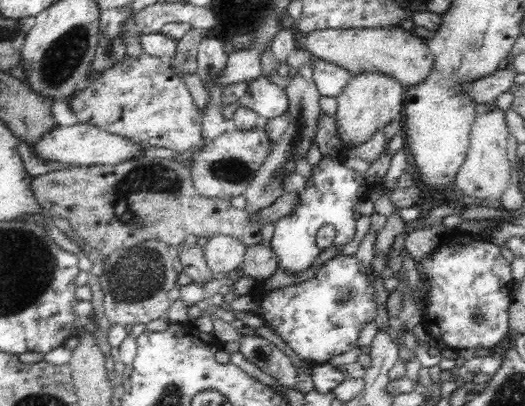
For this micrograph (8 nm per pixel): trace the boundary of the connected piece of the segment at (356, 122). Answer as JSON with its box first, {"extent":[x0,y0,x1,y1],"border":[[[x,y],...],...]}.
{"extent":[337,73,403,147],"border":[[[359,73],[350,78],[345,89],[338,95],[337,135],[347,147],[359,147],[369,141],[377,131],[383,131],[391,121],[402,119],[403,85],[382,73]]]}

